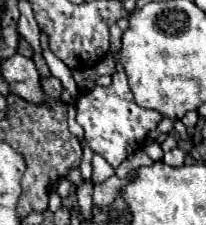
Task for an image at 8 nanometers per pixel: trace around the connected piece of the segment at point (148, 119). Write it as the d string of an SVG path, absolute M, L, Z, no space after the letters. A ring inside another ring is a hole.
M114 73L110 87L96 85L92 91L84 93L76 103L76 121L84 129L84 141L94 153L102 155L114 169L130 155L130 151L142 147L146 135L158 127L160 119L162 115L158 111L142 109L136 105L128 87L126 73Z

